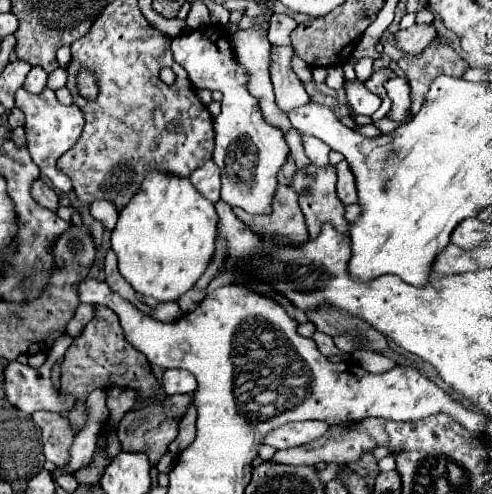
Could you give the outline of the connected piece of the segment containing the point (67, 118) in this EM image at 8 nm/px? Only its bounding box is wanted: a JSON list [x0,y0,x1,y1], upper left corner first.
[15,87,85,193]

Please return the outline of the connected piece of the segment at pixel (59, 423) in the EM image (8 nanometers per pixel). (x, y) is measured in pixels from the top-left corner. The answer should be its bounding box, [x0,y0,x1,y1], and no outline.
[31,411,75,465]

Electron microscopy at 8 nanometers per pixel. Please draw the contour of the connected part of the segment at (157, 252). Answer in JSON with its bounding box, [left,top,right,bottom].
[111,171,217,301]

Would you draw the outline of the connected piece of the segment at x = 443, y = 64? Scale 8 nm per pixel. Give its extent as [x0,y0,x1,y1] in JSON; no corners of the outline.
[399,45,467,115]

